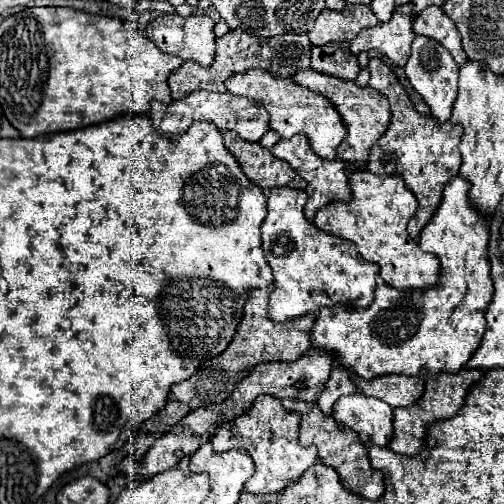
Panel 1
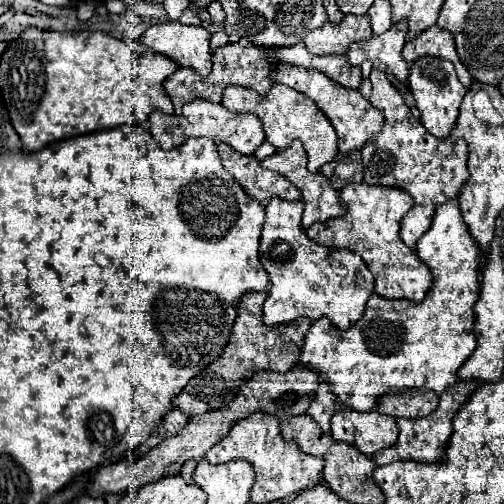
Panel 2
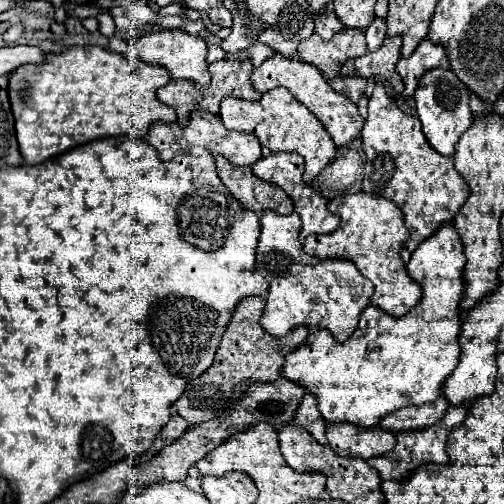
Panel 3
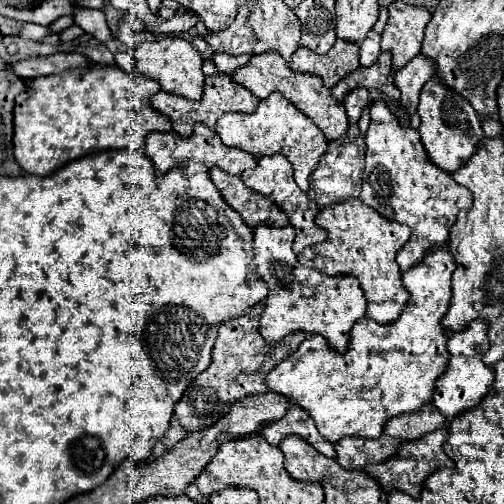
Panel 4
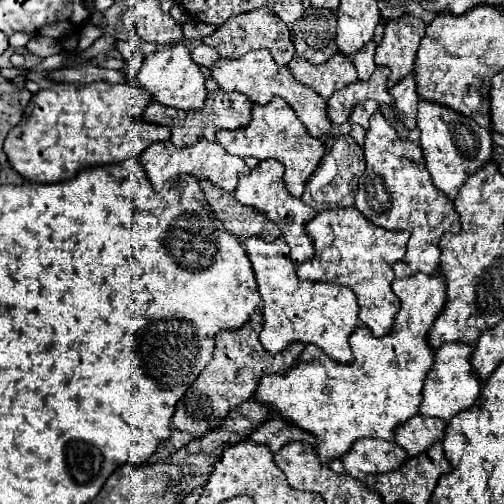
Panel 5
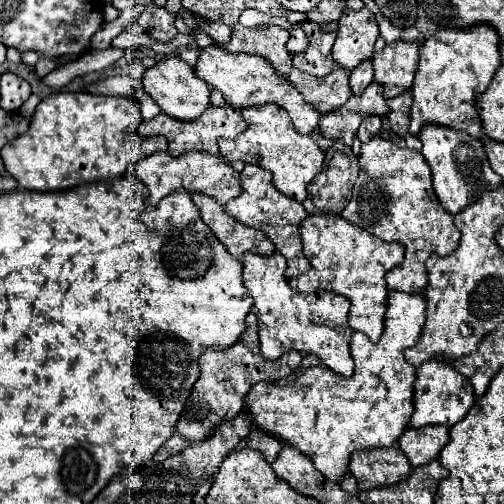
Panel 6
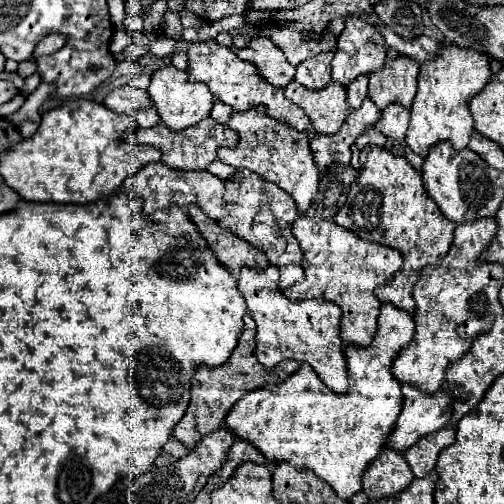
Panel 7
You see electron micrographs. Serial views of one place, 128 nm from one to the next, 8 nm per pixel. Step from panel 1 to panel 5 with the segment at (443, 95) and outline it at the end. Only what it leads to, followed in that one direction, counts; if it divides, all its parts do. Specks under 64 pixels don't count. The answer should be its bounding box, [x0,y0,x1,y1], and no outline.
[416,102,492,202]

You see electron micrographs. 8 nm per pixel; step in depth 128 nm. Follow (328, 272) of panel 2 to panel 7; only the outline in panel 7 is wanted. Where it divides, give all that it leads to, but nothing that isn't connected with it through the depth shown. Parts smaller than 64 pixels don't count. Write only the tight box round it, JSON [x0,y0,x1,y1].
[238,266,348,394]

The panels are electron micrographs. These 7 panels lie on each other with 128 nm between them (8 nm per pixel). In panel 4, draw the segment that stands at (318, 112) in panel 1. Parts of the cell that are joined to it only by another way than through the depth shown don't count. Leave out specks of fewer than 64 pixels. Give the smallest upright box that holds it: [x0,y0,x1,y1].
[216,92,328,192]

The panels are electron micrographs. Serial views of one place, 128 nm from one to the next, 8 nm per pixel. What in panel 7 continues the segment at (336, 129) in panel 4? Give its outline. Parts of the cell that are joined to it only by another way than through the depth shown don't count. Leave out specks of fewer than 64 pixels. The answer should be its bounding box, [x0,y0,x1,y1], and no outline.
[186,40,310,132]

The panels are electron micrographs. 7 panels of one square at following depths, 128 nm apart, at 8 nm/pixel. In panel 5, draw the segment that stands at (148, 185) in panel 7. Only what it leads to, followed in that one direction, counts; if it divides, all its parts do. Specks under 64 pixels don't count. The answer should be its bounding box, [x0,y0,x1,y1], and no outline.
[140,138,250,192]

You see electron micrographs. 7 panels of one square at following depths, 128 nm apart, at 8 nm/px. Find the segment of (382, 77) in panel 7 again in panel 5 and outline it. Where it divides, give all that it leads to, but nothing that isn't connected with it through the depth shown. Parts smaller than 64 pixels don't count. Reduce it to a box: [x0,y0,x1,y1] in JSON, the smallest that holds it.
[376,16,424,88]

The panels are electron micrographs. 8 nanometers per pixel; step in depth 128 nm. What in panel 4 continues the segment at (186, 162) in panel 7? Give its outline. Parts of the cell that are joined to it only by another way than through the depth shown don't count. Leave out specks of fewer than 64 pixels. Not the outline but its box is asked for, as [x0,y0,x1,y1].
[150,74,260,138]

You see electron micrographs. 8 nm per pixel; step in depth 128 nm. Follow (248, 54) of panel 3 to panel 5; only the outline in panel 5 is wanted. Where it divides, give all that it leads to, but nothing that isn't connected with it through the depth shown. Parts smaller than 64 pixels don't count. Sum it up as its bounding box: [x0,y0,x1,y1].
[190,44,220,68]

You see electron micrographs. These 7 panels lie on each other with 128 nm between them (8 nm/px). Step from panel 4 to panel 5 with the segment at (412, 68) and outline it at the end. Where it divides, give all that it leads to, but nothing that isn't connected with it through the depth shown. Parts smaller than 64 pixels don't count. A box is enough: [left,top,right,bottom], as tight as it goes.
[390,72,418,130]

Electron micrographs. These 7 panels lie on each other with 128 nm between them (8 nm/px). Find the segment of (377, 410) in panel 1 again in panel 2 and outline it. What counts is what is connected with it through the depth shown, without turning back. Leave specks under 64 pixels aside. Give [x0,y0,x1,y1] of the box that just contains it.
[332,410,398,456]

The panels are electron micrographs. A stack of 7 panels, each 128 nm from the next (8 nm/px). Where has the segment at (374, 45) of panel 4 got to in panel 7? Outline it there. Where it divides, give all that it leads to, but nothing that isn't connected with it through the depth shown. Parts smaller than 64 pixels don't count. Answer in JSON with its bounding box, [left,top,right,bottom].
[348,76,368,110]

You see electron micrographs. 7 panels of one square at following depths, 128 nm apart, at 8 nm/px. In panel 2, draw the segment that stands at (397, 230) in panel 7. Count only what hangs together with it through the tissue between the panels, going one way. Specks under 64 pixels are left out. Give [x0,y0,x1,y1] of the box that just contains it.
[362,70,468,248]

